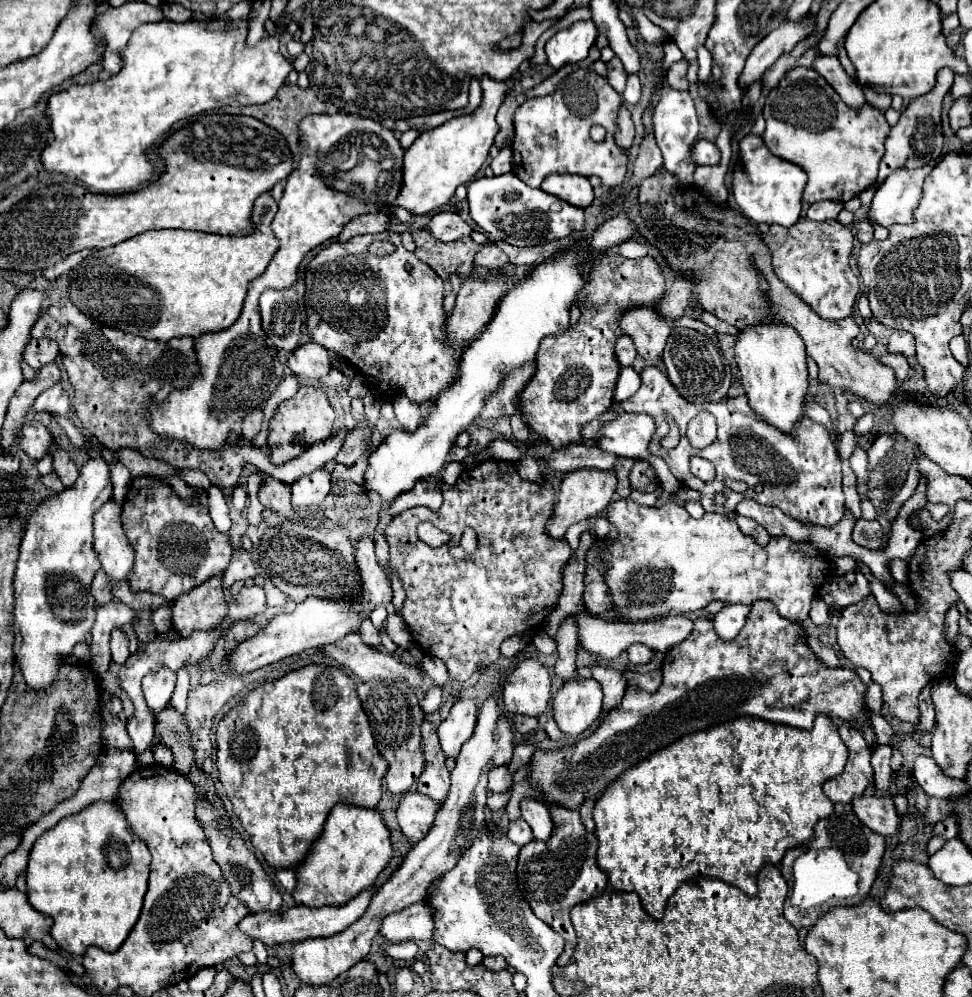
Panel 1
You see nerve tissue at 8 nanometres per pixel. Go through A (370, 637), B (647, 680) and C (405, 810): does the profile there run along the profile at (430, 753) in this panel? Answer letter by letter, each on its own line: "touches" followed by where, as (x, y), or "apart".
A: apart
B: apart
C: touches (427, 795)

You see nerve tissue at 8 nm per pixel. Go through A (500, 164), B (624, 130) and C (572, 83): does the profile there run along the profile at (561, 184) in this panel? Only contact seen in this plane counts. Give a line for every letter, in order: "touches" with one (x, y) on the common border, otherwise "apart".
A: apart
B: apart
C: touches (562, 173)

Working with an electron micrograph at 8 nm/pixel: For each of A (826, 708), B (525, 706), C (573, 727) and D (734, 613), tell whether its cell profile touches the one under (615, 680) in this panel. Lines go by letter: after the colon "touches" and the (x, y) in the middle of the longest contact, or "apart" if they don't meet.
A: touches (620, 701)
B: apart
C: touches (601, 690)
D: apart

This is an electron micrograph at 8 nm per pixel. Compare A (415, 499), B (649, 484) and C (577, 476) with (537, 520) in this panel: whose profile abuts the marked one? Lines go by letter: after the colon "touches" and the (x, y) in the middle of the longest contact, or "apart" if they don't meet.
A: touches (421, 506)
B: apart
C: touches (546, 526)

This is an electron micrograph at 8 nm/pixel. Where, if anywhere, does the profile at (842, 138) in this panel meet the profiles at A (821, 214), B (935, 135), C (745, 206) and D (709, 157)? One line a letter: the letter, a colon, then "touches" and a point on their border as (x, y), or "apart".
A: touches (828, 199)
B: touches (883, 154)
C: touches (789, 161)
D: apart

